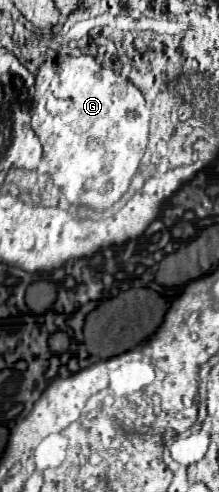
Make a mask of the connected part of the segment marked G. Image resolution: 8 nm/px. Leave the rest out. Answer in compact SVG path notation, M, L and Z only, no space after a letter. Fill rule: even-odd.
M60 55L46 63L36 73L36 107L32 109L32 129L44 147L48 173L60 187L62 195L72 205L88 205L108 209L126 191L144 157L148 143L150 109L140 89L110 67L102 67L92 55Z

